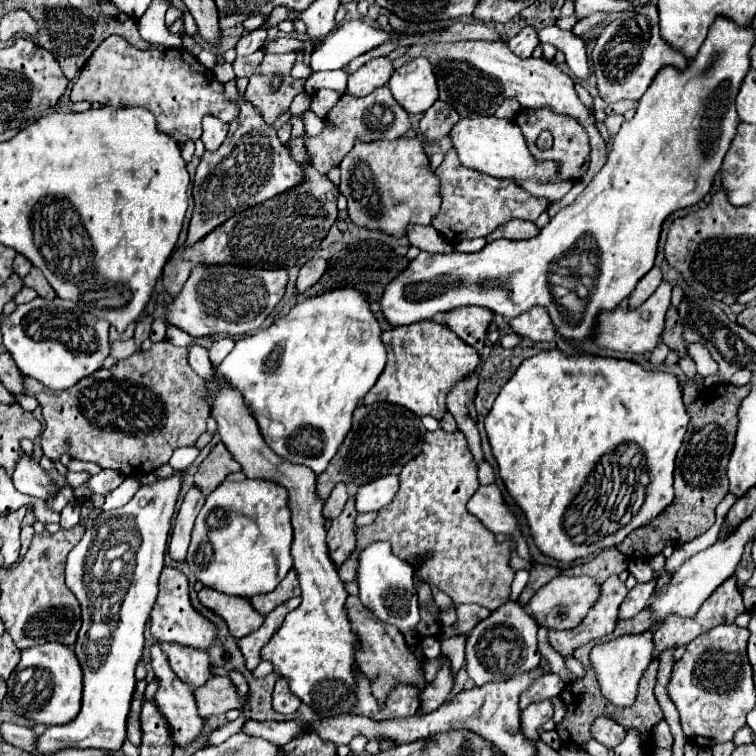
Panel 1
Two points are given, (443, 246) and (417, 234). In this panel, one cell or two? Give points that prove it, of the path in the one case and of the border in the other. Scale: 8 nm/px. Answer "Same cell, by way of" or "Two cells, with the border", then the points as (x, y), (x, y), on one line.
Same cell, by way of (430, 245)

